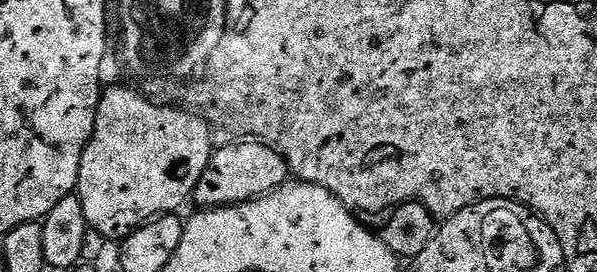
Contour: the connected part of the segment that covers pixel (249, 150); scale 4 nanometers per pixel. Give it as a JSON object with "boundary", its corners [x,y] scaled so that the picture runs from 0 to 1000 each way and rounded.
{"boundary":[[[420,507],[410,522],[394,522],[360,540],[357,566],[352,570],[352,592],[342,625],[342,640],[335,640],[335,669],[328,684],[322,735],[323,746],[332,746],[330,761],[338,772],[347,765],[377,765],[380,750],[407,750],[417,735],[446,721],[456,699],[467,691],[471,676],[481,673],[481,662],[479,585],[452,533]]]}

